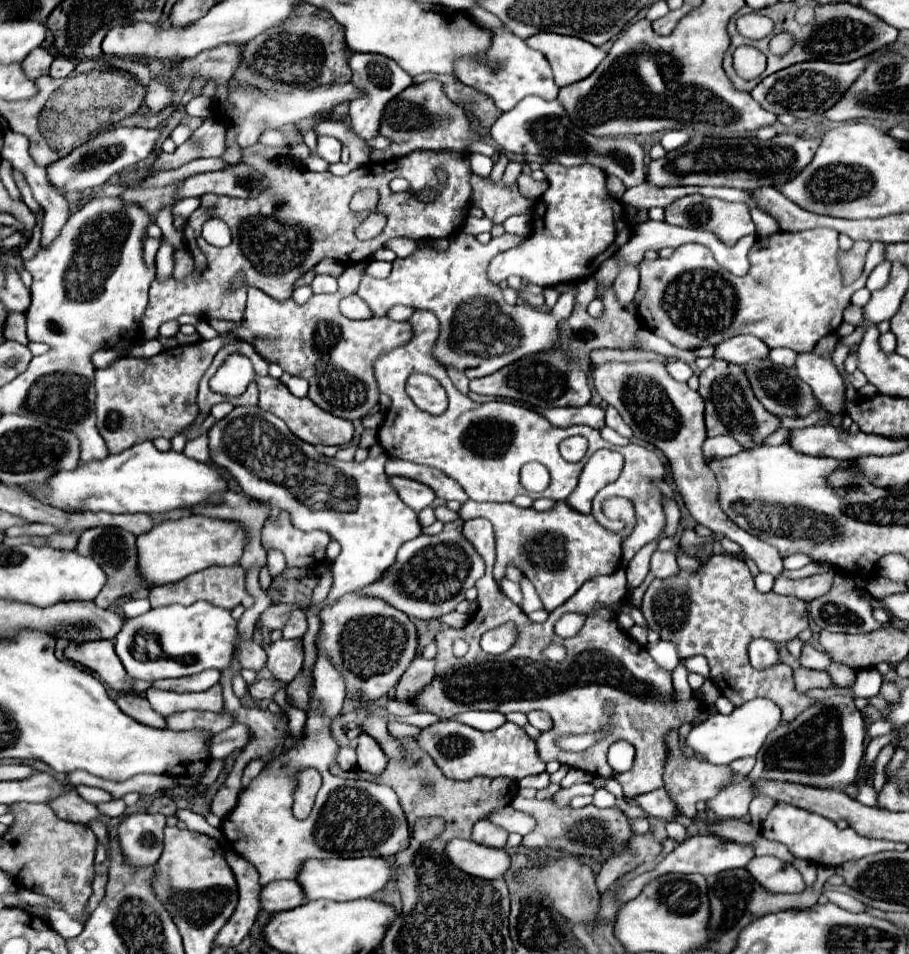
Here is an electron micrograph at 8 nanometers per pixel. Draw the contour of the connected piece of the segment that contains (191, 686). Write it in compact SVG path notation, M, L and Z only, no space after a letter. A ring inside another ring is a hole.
M205 670L195 676L187 678L175 678L175 680L157 680L151 684L151 688L157 690L173 690L173 692L203 692L209 690L213 684L219 682L219 672L217 670Z

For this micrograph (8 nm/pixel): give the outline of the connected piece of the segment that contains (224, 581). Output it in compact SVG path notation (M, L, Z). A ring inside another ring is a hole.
M233 564L233 566L209 566L197 574L191 574L189 578L183 578L181 582L175 584L165 584L165 586L157 586L149 592L149 602L151 608L161 608L161 606L169 606L169 604L183 604L189 606L193 602L205 600L213 606L221 606L225 610L231 610L235 606L253 606L253 596L247 592L245 588L245 570L241 564Z

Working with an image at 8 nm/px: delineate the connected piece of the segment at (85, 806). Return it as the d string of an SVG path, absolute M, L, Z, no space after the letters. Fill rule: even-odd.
M75 790L59 794L53 802L49 802L49 806L59 818L69 820L69 822L79 822L79 824L89 824L91 820L103 820L105 824L109 822L107 816L99 814L95 804L85 802Z

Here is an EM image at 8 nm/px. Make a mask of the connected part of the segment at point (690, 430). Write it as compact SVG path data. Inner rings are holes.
M607 362L605 366L597 366L593 370L593 384L599 396L609 404L615 406L625 424L635 426L633 436L651 442L659 448L669 464L671 476L677 484L677 490L685 502L689 514L697 520L697 524L707 526L713 534L723 534L729 540L737 542L747 558L751 558L761 572L767 572L775 578L773 592L789 594L811 602L815 598L827 593L832 585L834 571L823 572L809 577L791 580L783 576L783 560L775 546L755 538L753 534L739 528L735 522L727 518L727 514L719 508L717 502L717 480L713 472L707 468L703 458L703 442L707 438L705 424L703 424L703 400L699 392L691 390L685 382L673 380L661 362Z

